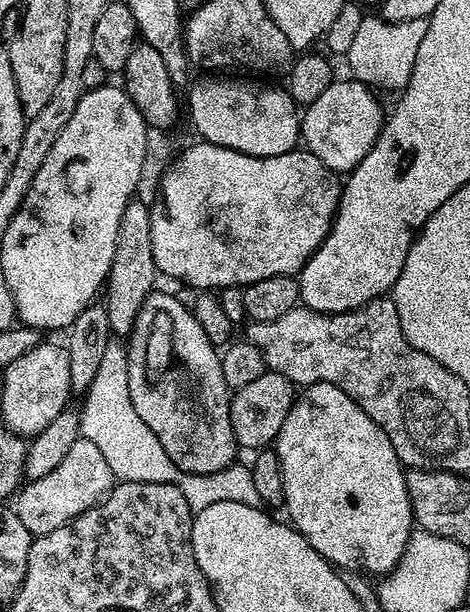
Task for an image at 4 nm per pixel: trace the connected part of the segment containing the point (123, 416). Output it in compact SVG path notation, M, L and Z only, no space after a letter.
M108 340L105 344L97 376L93 376L93 384L82 395L81 402L79 433L97 444L101 456L105 456L119 482L173 484L181 488L185 500L189 500L195 512L209 508L209 504L221 504L221 500L233 500L233 504L260 505L250 465L224 465L216 474L186 474L177 468L177 464L173 464L173 460L169 460L165 448L161 448L161 440L149 432L149 424L137 416L137 408L133 408L133 400L129 400L129 360L122 341Z

